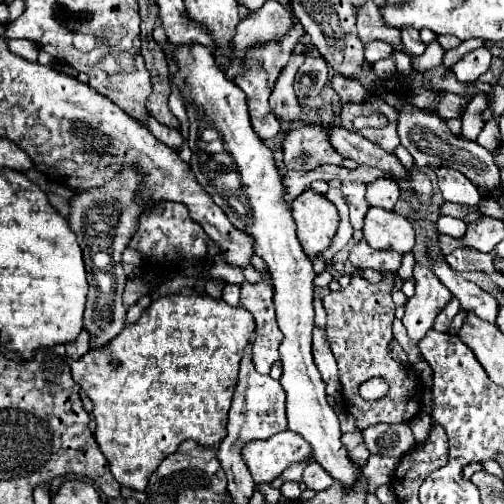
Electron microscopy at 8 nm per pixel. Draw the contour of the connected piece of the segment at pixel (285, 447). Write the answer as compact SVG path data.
M292 430L274 434L268 440L248 442L242 454L244 454L244 460L256 484L272 482L288 466L312 460L310 444L302 440L300 434L294 434Z

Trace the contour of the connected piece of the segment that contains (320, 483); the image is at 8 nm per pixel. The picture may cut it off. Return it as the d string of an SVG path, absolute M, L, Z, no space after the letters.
M308 462L308 466L304 468L304 476L302 482L310 488L310 490L326 490L332 486L334 478L330 478L330 474L326 474L326 470L322 470L322 466L318 466L318 462Z

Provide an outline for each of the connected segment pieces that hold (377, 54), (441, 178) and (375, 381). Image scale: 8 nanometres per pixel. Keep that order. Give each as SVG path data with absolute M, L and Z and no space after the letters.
M368 42L364 46L364 56L368 62L378 62L382 58L388 58L392 54L392 46L386 42Z
M442 166L436 170L436 174L438 174L438 186L444 200L456 204L468 204L468 206L476 206L480 202L482 194L462 172Z
M380 377L373 378L363 383L359 388L362 398L374 401L382 398L387 393L387 383Z

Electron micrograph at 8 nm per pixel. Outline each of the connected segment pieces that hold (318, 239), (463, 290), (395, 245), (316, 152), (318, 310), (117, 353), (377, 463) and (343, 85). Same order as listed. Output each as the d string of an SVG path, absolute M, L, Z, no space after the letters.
M312 188L302 192L292 202L292 218L298 226L298 240L310 258L320 256L332 244L338 230L338 210L326 196Z
M442 260L434 262L434 274L460 300L462 308L466 308L468 312L476 314L478 318L482 318L486 322L496 322L500 304L498 304L498 300L492 294L484 292L474 282L464 280L458 272L450 270L450 266L446 262L442 262Z
M370 208L364 218L362 228L364 240L378 250L396 250L398 254L406 254L414 248L414 228L410 222L382 208Z
M324 104L320 110L320 122L306 124L302 128L294 128L286 134L282 150L284 164L292 172L314 170L322 164L342 166L342 156L330 146L326 128L332 126L334 112L330 104Z
M314 299L313 306L314 306L314 311L315 311L314 325L320 326L320 328L325 329L326 324L327 324L327 315L323 307L322 301Z
M182 290L180 294L154 300L134 326L124 328L106 346L92 348L78 360L66 356L72 378L94 404L94 436L120 486L144 492L150 474L168 454L174 454L184 440L194 440L200 446L218 446L222 442L240 358L252 334L254 318L242 306L234 308L224 300Z
M370 456L368 458L368 466L362 468L364 476L370 480L368 484L368 492L376 492L378 486L388 484L392 480L392 474L398 466L398 458L382 458L382 456Z
M334 74L332 82L334 82L334 90L340 94L342 102L360 102L360 100L364 102L368 98L366 96L368 90L362 84L354 82L354 80L348 80L348 78L340 76L340 74Z

